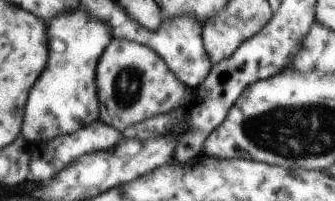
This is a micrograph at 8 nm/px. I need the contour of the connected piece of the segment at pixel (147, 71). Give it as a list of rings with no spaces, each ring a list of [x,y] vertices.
[[[111,41],[98,60],[95,86],[100,106],[99,119],[121,132],[130,125],[136,125],[140,121],[159,116],[168,111],[171,112],[175,110],[175,107],[184,106],[184,103],[188,101],[186,87],[174,77],[174,73],[166,67],[166,63],[150,47],[144,47],[144,45],[132,43],[132,41]]]

